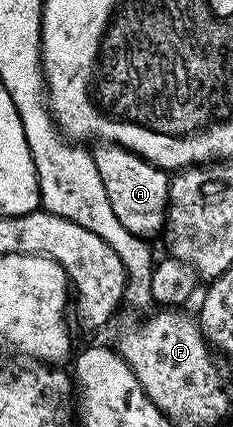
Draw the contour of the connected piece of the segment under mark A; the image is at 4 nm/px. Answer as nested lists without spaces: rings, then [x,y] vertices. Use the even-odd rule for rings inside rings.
[[[98,144],[92,153],[96,172],[100,172],[100,180],[104,180],[104,192],[108,192],[108,204],[112,204],[112,212],[116,212],[116,220],[137,238],[154,240],[157,234],[159,237],[166,225],[166,210],[170,205],[171,175],[123,146]]]

